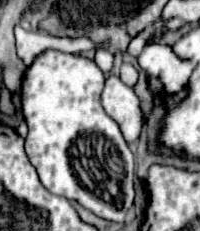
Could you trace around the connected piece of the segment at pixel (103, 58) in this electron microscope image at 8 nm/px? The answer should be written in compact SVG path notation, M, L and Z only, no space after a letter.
M99 49L97 55L95 55L95 63L97 63L105 73L109 73L109 71L113 69L113 55L111 55L109 51Z

